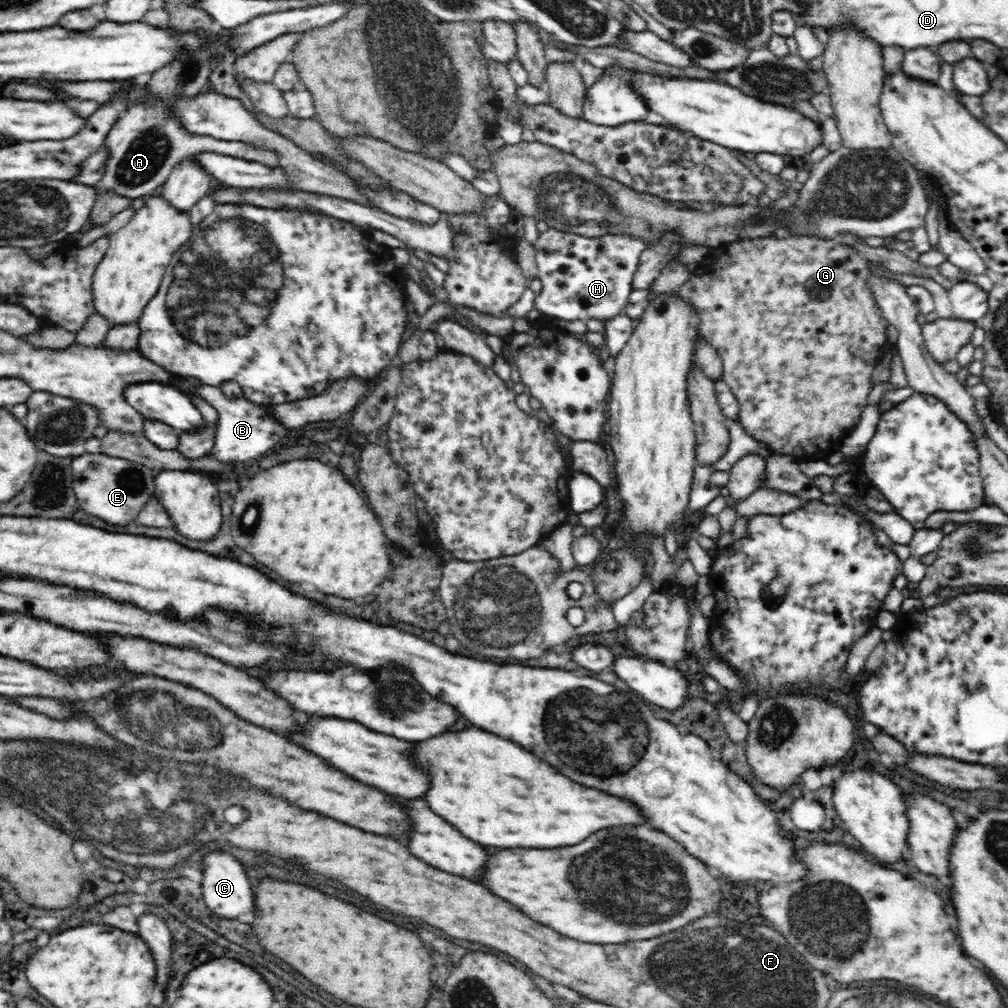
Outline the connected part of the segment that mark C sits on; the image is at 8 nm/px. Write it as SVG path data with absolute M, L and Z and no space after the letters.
M212 850L204 856L201 872L203 874L201 891L207 908L222 918L238 918L242 914L252 914L254 910L252 884L248 882L244 868L234 856L220 850Z

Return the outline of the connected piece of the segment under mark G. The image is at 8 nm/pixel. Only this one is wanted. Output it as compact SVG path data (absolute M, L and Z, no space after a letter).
M776 236L756 237L736 240L722 244L711 252L709 260L692 271L690 278L675 292L678 297L688 301L694 311L698 313L698 336L712 346L723 363L722 381L736 395L739 404L739 423L745 432L753 436L758 442L766 443L773 454L788 455L800 462L826 461L827 457L839 450L842 438L853 431L861 420L861 413L867 406L868 396L872 392L872 373L876 358L882 353L882 346L886 344L886 334L889 322L874 300L873 292L869 289L869 263L862 258L853 247L835 240L822 240L814 236L786 236L780 239Z

